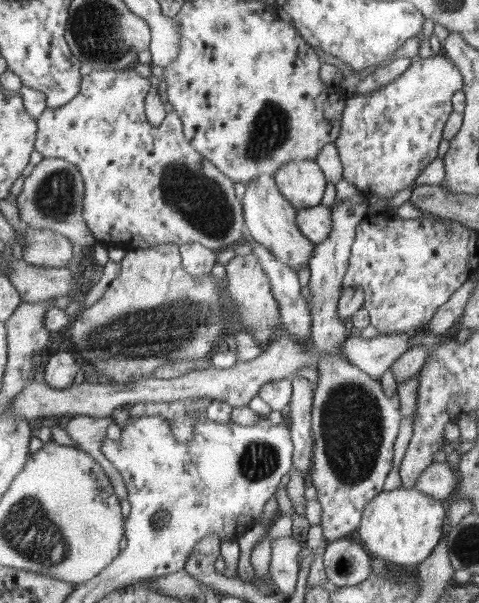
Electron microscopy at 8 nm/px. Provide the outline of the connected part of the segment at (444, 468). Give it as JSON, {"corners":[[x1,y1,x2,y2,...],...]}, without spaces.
{"corners":[[440,459,421,474,415,488,442,502,449,502,449,495,455,493,459,483,460,480,455,477,455,471,451,465]]}

